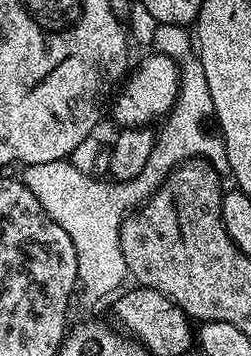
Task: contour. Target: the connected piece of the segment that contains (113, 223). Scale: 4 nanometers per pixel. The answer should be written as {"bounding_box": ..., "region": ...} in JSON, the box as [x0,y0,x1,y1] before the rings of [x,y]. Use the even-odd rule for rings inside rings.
{"bounding_box":[21,23,231,307],"region":[[[160,23],[154,29],[156,31],[151,35],[155,42],[154,50],[179,64],[179,92],[170,114],[162,120],[163,128],[158,128],[153,153],[149,153],[149,165],[141,169],[137,178],[128,183],[104,181],[77,169],[67,159],[33,163],[24,166],[21,172],[29,193],[33,193],[33,197],[41,201],[41,209],[45,209],[45,213],[49,213],[49,217],[53,217],[53,221],[69,233],[73,249],[77,249],[81,295],[83,291],[83,303],[87,307],[106,295],[114,296],[124,286],[123,279],[126,280],[128,274],[125,253],[121,253],[123,223],[128,215],[150,199],[180,163],[188,159],[207,159],[220,173],[231,170],[223,136],[213,126],[213,97],[209,93],[209,81],[205,81],[205,69],[193,46],[192,32],[186,26],[178,27],[172,23]],[[131,191],[135,191],[132,199]]]}

